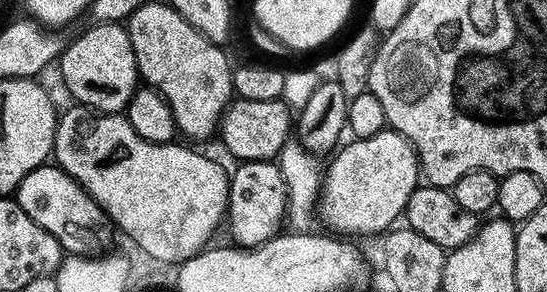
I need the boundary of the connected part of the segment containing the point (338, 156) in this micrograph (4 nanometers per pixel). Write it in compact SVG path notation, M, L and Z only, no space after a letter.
M385 127L382 131L378 131L378 135L370 135L369 137L358 137L349 140L349 145L341 144L339 148L331 154L332 162L326 165L322 173L322 184L320 187L320 196L318 198L318 209L324 217L336 229L341 229L341 234L350 235L346 233L378 233L383 234L385 231L391 230L404 217L404 208L407 207L410 201L410 195L421 184L422 174L420 171L420 161L416 158L416 153L412 150L412 145L401 133L396 133L392 129Z

